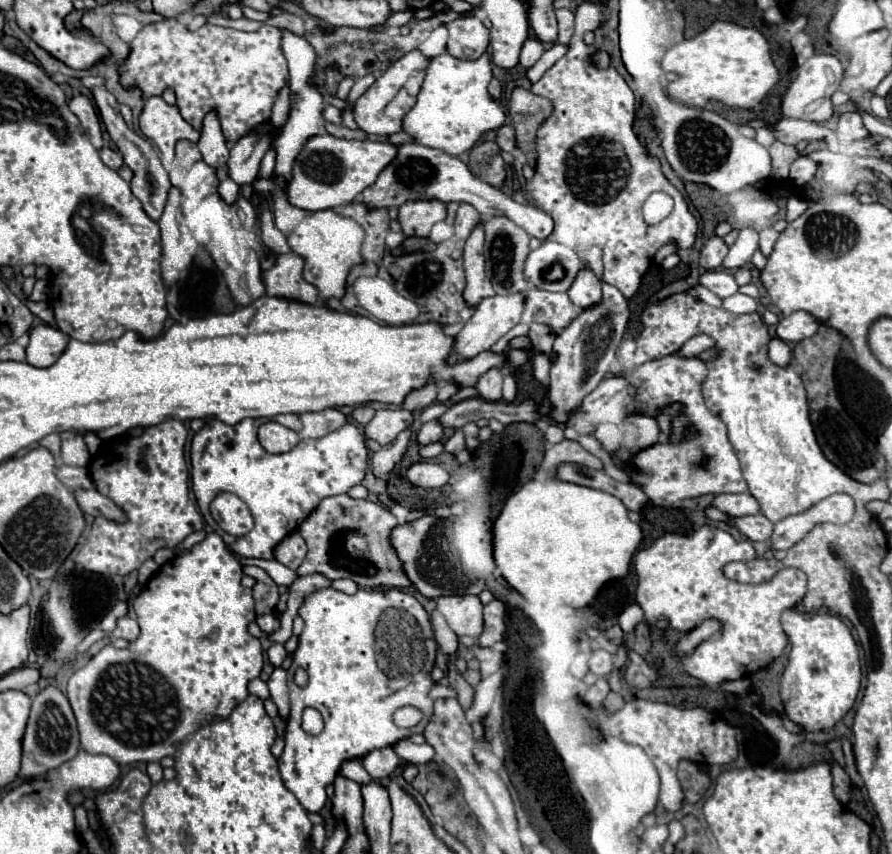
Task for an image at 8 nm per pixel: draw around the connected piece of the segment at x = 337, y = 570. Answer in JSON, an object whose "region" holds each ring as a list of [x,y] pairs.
{"region":[[[347,494],[329,496],[297,528],[309,548],[303,564],[297,568],[297,574],[305,576],[319,572],[329,580],[349,578],[359,586],[369,588],[409,588],[411,580],[407,578],[403,562],[391,544],[391,530],[397,524],[397,518],[377,502],[353,500]]]}

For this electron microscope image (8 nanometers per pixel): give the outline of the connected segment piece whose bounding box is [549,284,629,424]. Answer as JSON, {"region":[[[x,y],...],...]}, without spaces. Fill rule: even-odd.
{"region":[[[603,284],[603,302],[583,310],[563,332],[557,334],[553,352],[557,358],[551,362],[551,382],[549,382],[549,418],[557,424],[567,424],[569,416],[577,412],[583,404],[583,398],[591,394],[599,382],[607,376],[609,364],[615,356],[615,350],[625,334],[629,320],[629,306],[625,296],[609,284]]]}

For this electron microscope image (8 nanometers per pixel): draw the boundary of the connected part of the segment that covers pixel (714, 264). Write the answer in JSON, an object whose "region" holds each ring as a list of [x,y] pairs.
{"region":[[[713,234],[713,236],[703,244],[703,248],[701,248],[699,264],[701,264],[705,270],[717,270],[717,268],[721,268],[721,262],[723,262],[723,258],[727,256],[727,252],[729,252],[729,246],[725,244],[725,240]]]}

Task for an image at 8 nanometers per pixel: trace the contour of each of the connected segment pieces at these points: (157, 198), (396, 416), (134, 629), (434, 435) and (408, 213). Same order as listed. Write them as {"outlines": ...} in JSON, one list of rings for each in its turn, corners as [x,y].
{"outlines":[[[[93,88],[91,90],[92,96],[95,96],[95,104],[101,112],[101,118],[107,126],[107,132],[111,136],[111,140],[117,144],[121,156],[123,156],[123,162],[125,166],[129,166],[133,170],[133,178],[131,178],[131,190],[133,194],[137,196],[137,200],[143,204],[143,210],[145,214],[151,218],[151,220],[159,220],[161,214],[163,214],[163,208],[165,208],[165,200],[167,200],[167,192],[171,188],[171,182],[169,182],[169,174],[167,170],[163,168],[157,152],[153,150],[153,146],[149,144],[149,140],[143,140],[141,136],[137,136],[123,120],[123,116],[119,114],[119,104],[115,100],[115,96],[103,88]]],[[[405,408],[377,410],[373,420],[365,426],[365,436],[385,446],[391,444],[399,432],[407,430],[411,422],[413,422],[413,414]]],[[[123,616],[123,618],[117,622],[117,628],[113,630],[111,636],[113,636],[113,638],[125,638],[125,640],[133,642],[133,640],[139,638],[139,634],[141,634],[141,630],[139,630],[137,620],[133,620],[133,618],[129,618],[129,616]]],[[[431,420],[427,424],[423,424],[423,428],[419,430],[417,434],[417,442],[419,446],[427,446],[427,444],[433,444],[433,442],[439,442],[443,436],[443,428],[437,420]]],[[[405,202],[399,208],[399,224],[405,238],[421,236],[427,238],[433,224],[445,220],[443,202]]]]}

